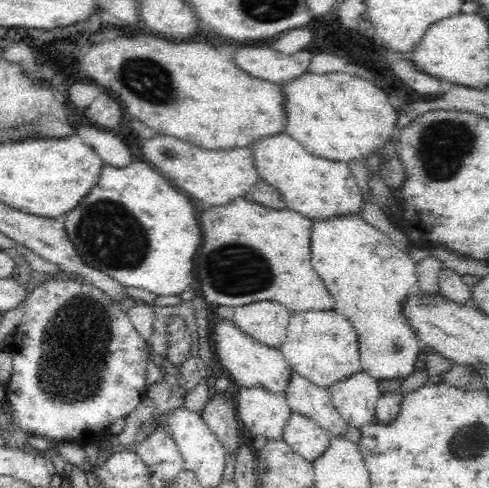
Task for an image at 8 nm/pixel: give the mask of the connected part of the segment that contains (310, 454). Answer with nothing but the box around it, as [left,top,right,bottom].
[281,413,330,462]

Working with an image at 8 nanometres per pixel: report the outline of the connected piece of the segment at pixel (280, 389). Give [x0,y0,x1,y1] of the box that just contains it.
[214,318,292,395]

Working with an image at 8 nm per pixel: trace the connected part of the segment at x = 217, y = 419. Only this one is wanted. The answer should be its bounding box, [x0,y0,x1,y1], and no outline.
[202,395,240,456]

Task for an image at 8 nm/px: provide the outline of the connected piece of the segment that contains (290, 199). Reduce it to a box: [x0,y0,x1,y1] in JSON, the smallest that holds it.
[248,131,362,220]

